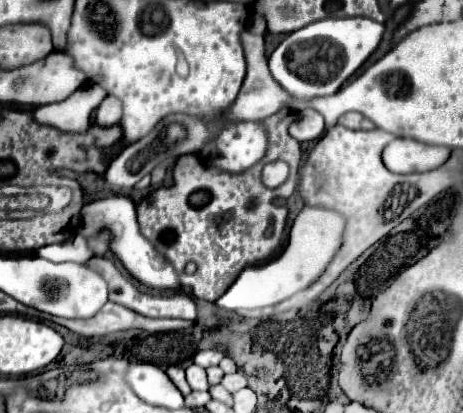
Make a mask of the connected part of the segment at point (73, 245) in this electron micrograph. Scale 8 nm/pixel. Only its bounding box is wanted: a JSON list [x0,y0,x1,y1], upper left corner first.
[35,234,93,263]

